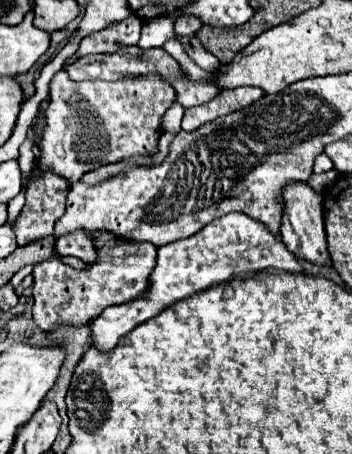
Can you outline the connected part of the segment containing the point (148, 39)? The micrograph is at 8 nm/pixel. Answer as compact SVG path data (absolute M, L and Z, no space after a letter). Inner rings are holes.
M158 17L142 25L142 35L138 41L140 49L152 49L162 47L164 41L174 37L174 19L170 17Z

